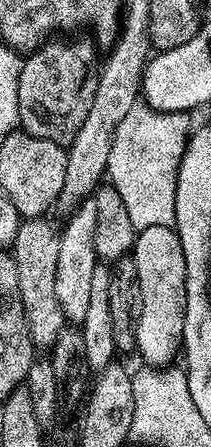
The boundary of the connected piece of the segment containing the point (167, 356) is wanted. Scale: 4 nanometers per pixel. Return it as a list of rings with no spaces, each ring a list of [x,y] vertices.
[[[147,226],[136,233],[131,255],[135,262],[136,291],[139,293],[139,307],[135,312],[136,355],[141,355],[146,365],[169,366],[178,359],[182,351],[183,320],[185,318],[185,263],[183,246],[177,237],[176,227]]]

